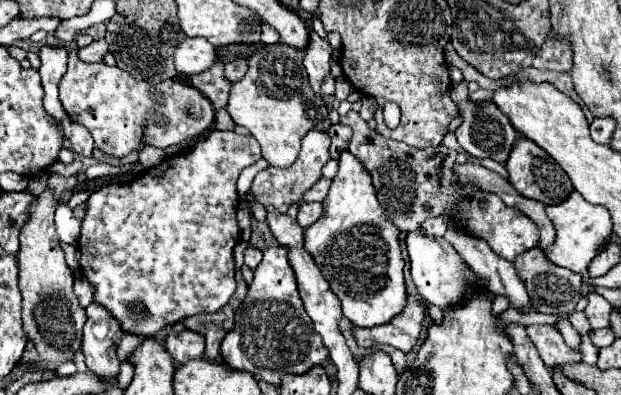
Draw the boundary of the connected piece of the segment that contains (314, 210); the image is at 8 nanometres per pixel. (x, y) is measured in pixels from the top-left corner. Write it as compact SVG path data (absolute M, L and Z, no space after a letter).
M302 203L298 211L298 225L300 227L310 227L318 217L322 215L322 205L320 203Z

